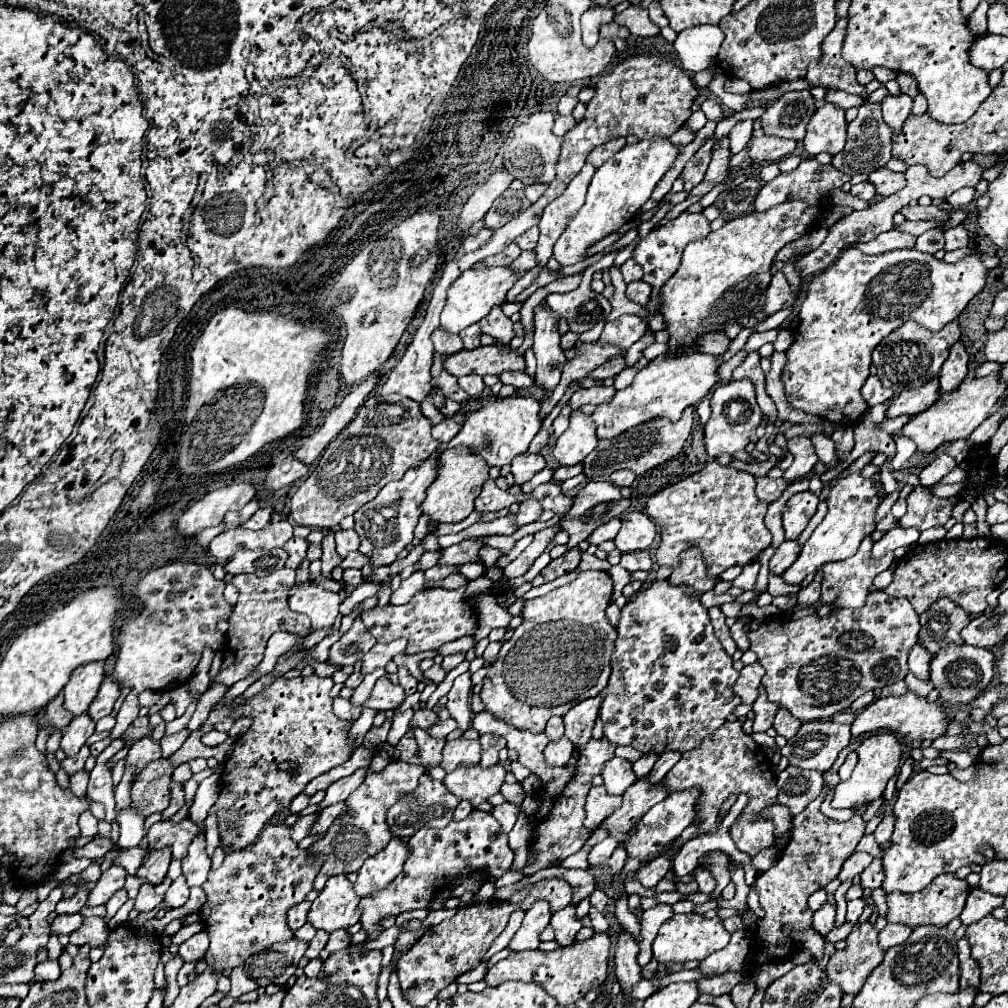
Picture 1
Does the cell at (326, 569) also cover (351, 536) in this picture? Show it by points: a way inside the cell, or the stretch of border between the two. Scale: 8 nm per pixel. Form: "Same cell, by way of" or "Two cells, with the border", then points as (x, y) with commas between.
Two cells, with the border (333, 531), (336, 540), (336, 551), (342, 559)

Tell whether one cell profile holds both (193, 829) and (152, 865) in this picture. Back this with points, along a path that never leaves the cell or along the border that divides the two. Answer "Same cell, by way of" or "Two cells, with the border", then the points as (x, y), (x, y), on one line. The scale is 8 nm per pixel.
Two cells, with the border (152, 849), (160, 850), (163, 849), (165, 846), (170, 846), (172, 848), (172, 859)

